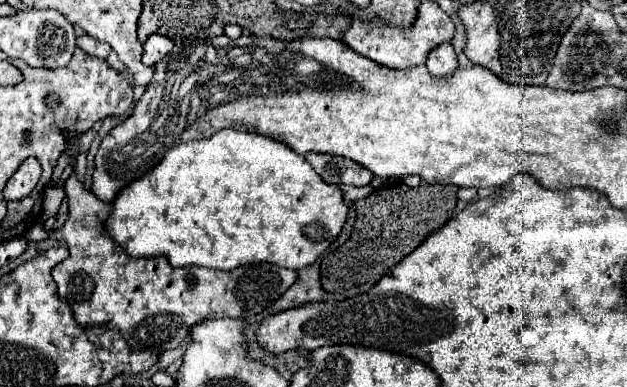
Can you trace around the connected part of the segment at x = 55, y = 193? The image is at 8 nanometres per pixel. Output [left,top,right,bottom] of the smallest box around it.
[39,187,63,223]

